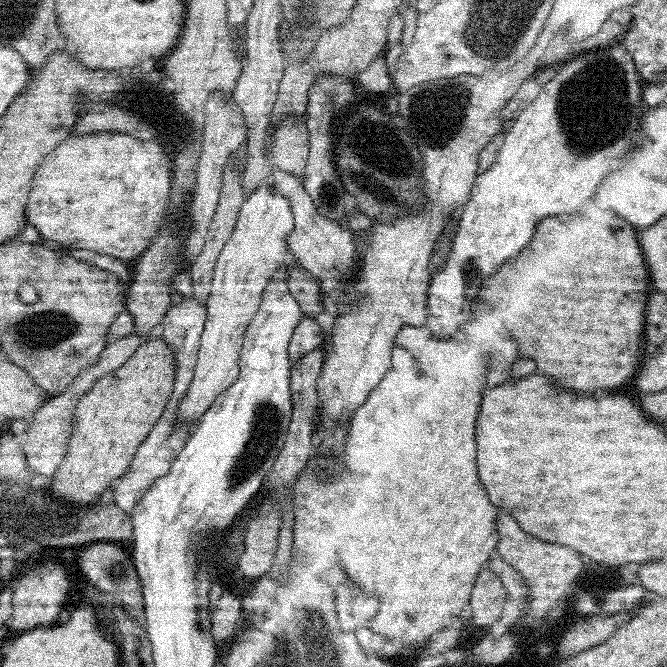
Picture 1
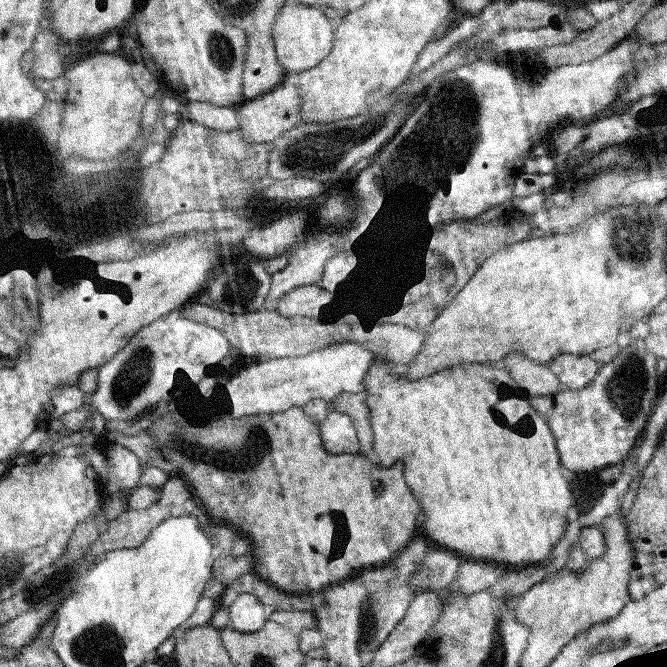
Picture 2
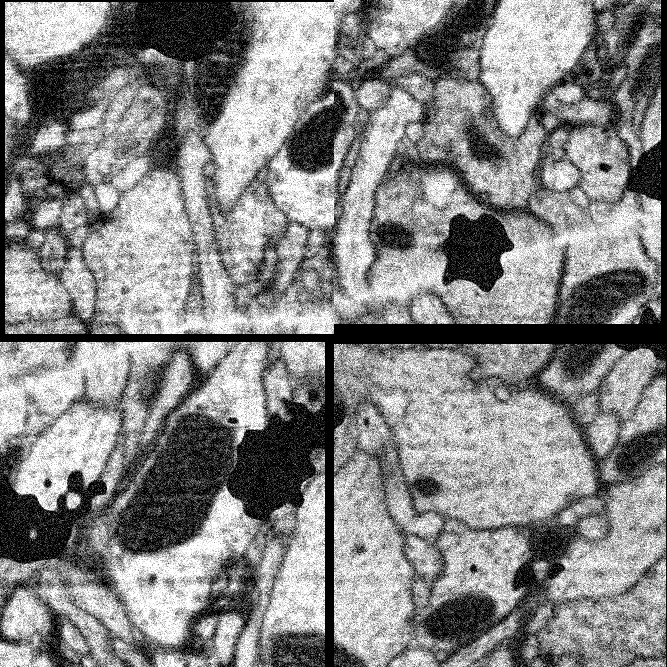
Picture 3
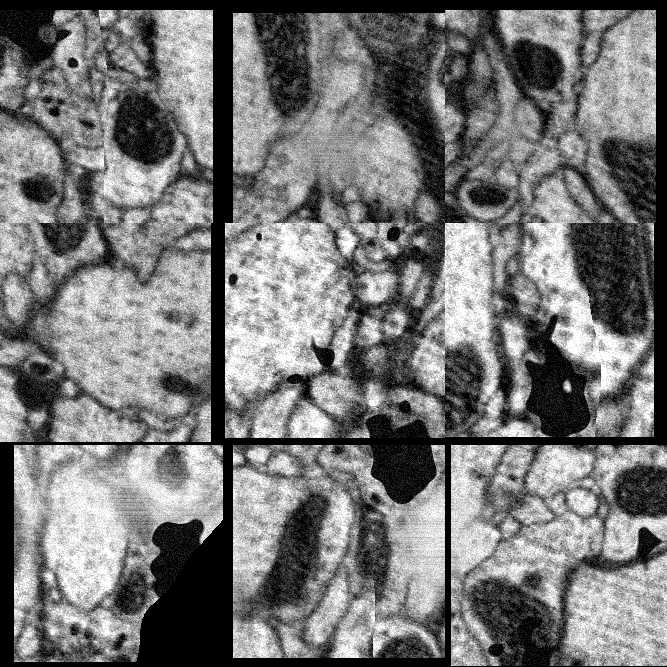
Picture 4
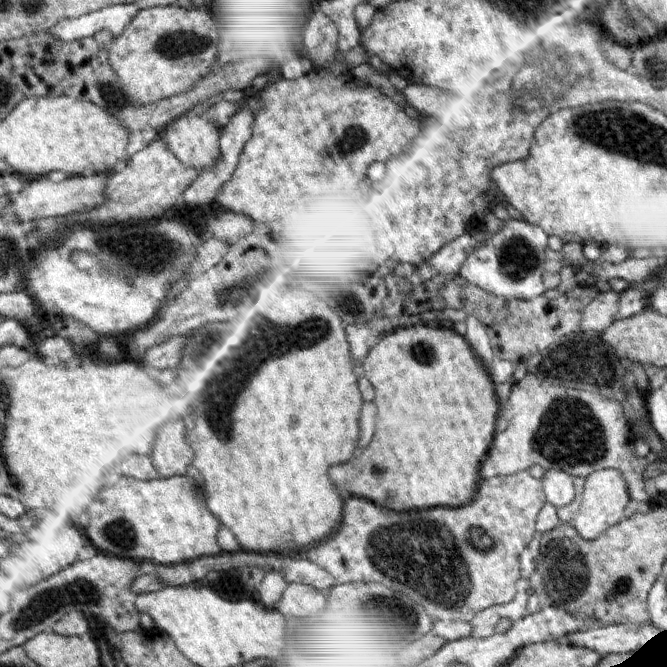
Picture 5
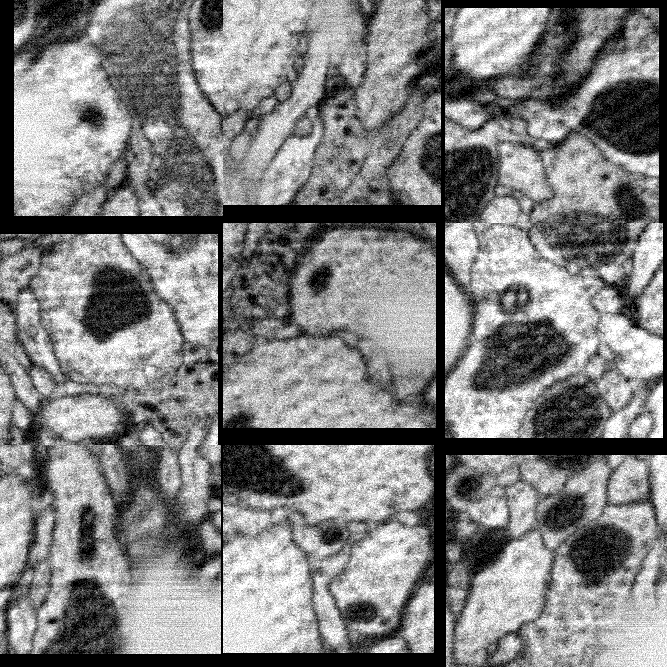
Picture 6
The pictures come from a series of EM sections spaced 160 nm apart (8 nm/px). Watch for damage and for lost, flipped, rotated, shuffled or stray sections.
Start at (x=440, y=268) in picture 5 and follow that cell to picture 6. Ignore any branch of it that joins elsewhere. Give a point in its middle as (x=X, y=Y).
(x=308, y=90)

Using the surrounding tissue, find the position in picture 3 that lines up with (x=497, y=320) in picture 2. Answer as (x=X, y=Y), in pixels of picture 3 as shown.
(x=370, y=504)

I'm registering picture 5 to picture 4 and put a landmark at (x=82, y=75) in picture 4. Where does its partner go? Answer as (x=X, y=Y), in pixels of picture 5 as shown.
(x=548, y=309)

